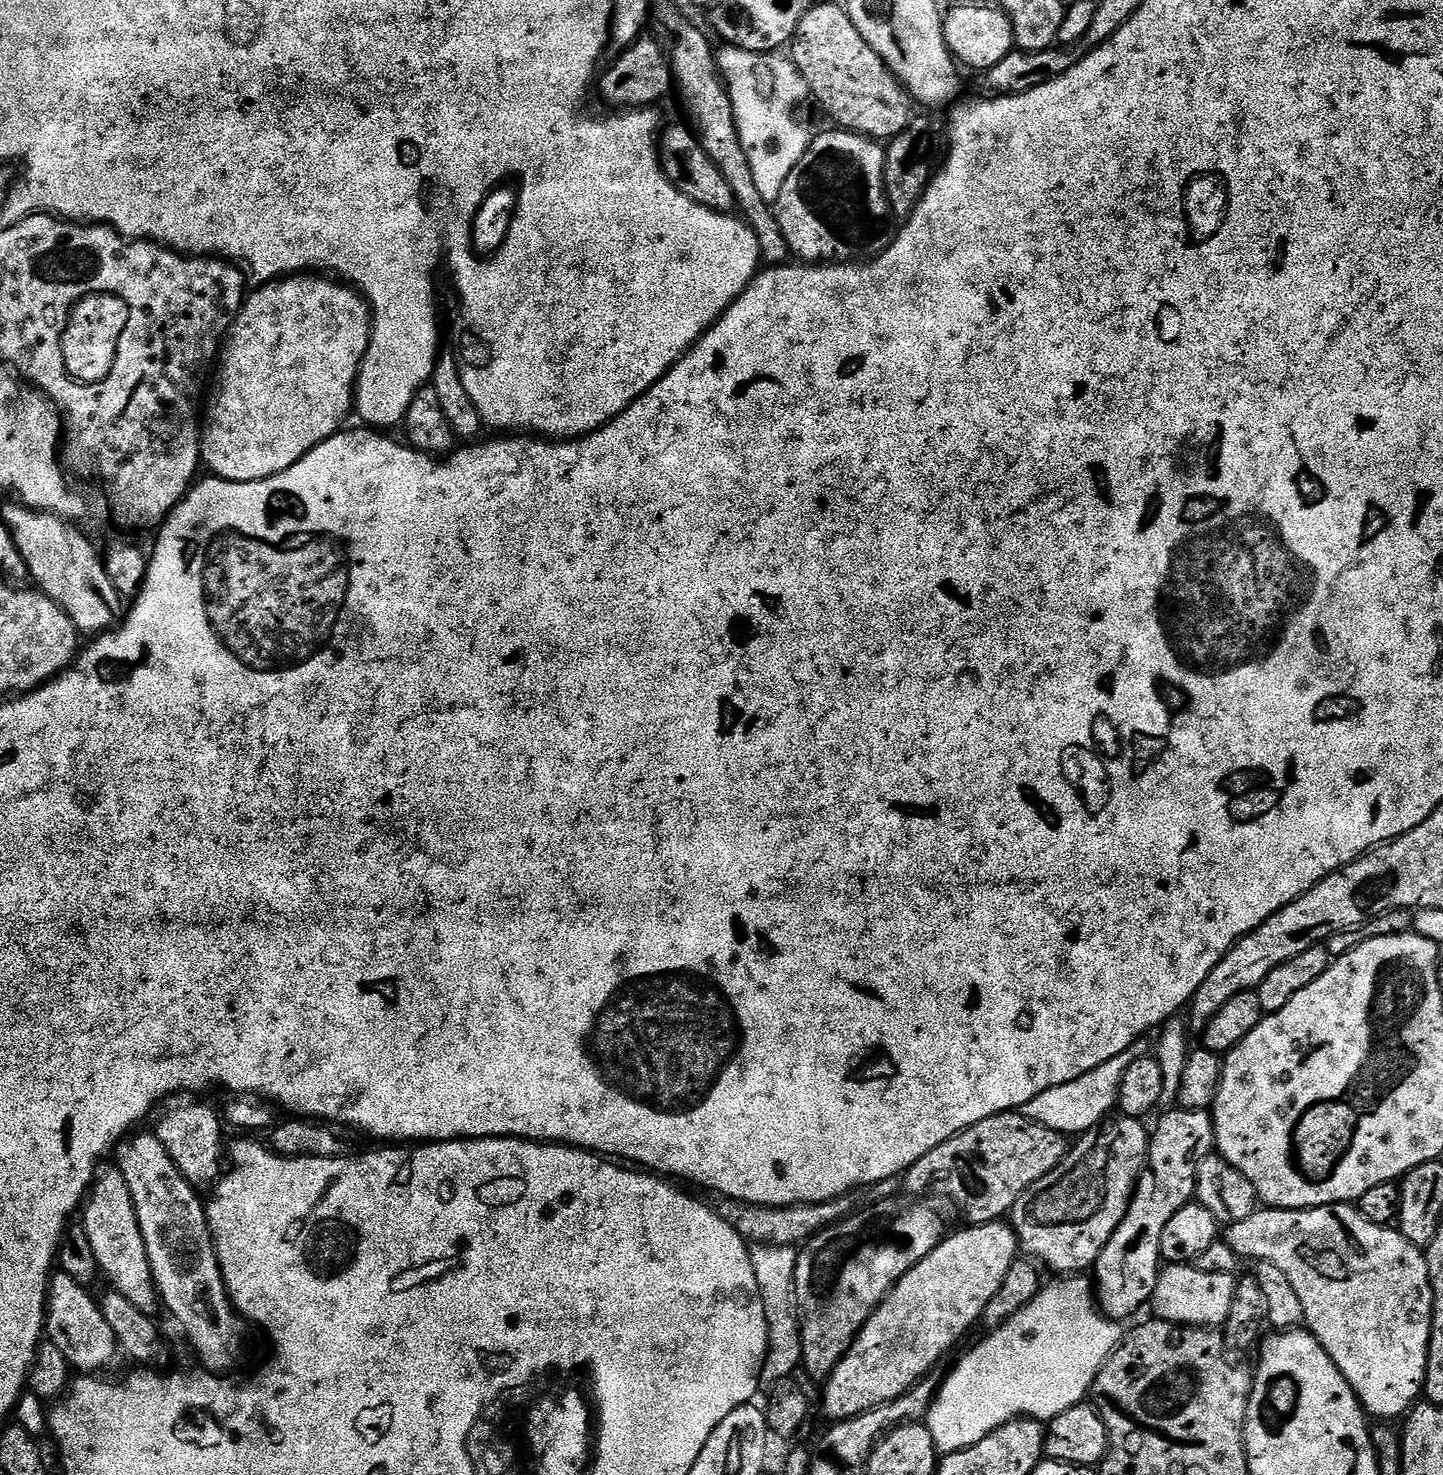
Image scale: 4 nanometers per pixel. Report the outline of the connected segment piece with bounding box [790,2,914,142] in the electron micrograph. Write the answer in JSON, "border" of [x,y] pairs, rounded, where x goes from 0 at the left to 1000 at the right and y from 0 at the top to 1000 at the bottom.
{"border":[[[566,2],[565,5],[553,15],[552,24],[547,28],[547,40],[554,48],[554,52],[560,57],[561,63],[568,69],[569,72],[577,78],[577,85],[588,89],[595,89],[608,96],[619,95],[633,80],[633,68],[629,60],[621,54],[619,49],[613,44],[611,39],[603,34],[600,26],[595,23],[592,15],[588,12],[587,7],[579,3]]]}

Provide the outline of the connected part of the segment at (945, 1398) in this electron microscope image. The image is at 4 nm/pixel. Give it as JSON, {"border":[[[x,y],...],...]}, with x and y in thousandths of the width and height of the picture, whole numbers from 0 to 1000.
{"border":[[[743,864],[739,866],[732,866],[729,871],[721,873],[719,878],[716,881],[710,884],[710,886],[705,888],[695,898],[688,900],[687,903],[683,908],[679,908],[665,923],[663,925],[663,928],[658,932],[655,936],[651,939],[649,948],[643,954],[642,965],[644,972],[649,978],[649,984],[651,986],[658,984],[663,984],[667,982],[675,980],[678,978],[681,978],[681,975],[683,975],[683,972],[686,972],[689,969],[692,969],[697,964],[705,963],[708,961],[714,961],[721,964],[730,963],[733,959],[736,959],[739,956],[742,956],[742,953],[752,951],[753,947],[756,944],[757,938],[760,936],[760,931],[762,930],[764,925],[770,919],[771,917],[775,913],[778,908],[778,903],[775,903],[774,898],[769,895],[761,886],[761,882],[758,878],[758,871],[753,864]]]}

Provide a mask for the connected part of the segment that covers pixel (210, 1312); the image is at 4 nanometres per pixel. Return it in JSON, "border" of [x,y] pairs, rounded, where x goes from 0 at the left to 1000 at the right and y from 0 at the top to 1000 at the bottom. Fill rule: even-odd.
{"border":[[[105,767],[100,767],[98,770],[95,769],[89,769],[88,772],[83,774],[80,779],[80,788],[82,790],[85,799],[87,799],[87,804],[90,804],[90,812],[93,812],[93,820],[96,823],[96,831],[98,834],[98,842],[101,842],[101,853],[104,853],[104,861],[105,866],[108,870],[109,881],[112,885],[116,886],[116,889],[121,894],[125,897],[126,902],[130,905],[130,908],[133,911],[134,916],[139,919],[139,922],[145,927],[146,929],[150,930],[147,932],[161,932],[164,927],[166,925],[166,921],[169,919],[169,900],[170,896],[163,887],[161,886],[161,881],[158,879],[158,875],[155,871],[155,864],[152,860],[152,854],[150,849],[150,843],[147,841],[147,833],[144,830],[144,823],[143,821],[142,814],[139,814],[139,809],[134,805],[132,801],[129,801],[129,799],[123,793],[123,791],[121,791],[121,788],[118,785],[118,782],[115,780],[115,777],[112,777],[112,774]]]}

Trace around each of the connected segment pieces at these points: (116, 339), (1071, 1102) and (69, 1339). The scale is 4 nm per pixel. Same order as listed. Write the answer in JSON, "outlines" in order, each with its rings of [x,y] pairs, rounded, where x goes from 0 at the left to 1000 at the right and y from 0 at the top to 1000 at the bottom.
{"outlines":[[[[78,199],[64,200],[60,206],[53,208],[45,228],[46,252],[53,253],[53,256],[59,257],[60,259],[68,259],[74,256],[78,253],[83,239],[84,228],[89,220],[88,205]]],[[[799,698],[794,702],[790,702],[778,715],[769,717],[769,720],[764,720],[764,723],[758,723],[750,731],[744,731],[744,734],[736,734],[736,736],[728,736],[728,739],[722,739],[719,744],[714,744],[708,752],[711,758],[734,767],[738,772],[746,772],[759,765],[774,751],[775,736],[778,729],[784,720],[793,717],[798,717],[804,706],[803,699]]],[[[42,862],[33,868],[33,886],[30,893],[33,911],[40,913],[48,925],[55,932],[71,931],[69,929],[76,927],[82,920],[79,903],[71,893],[67,879],[64,879],[64,877]]]]}

